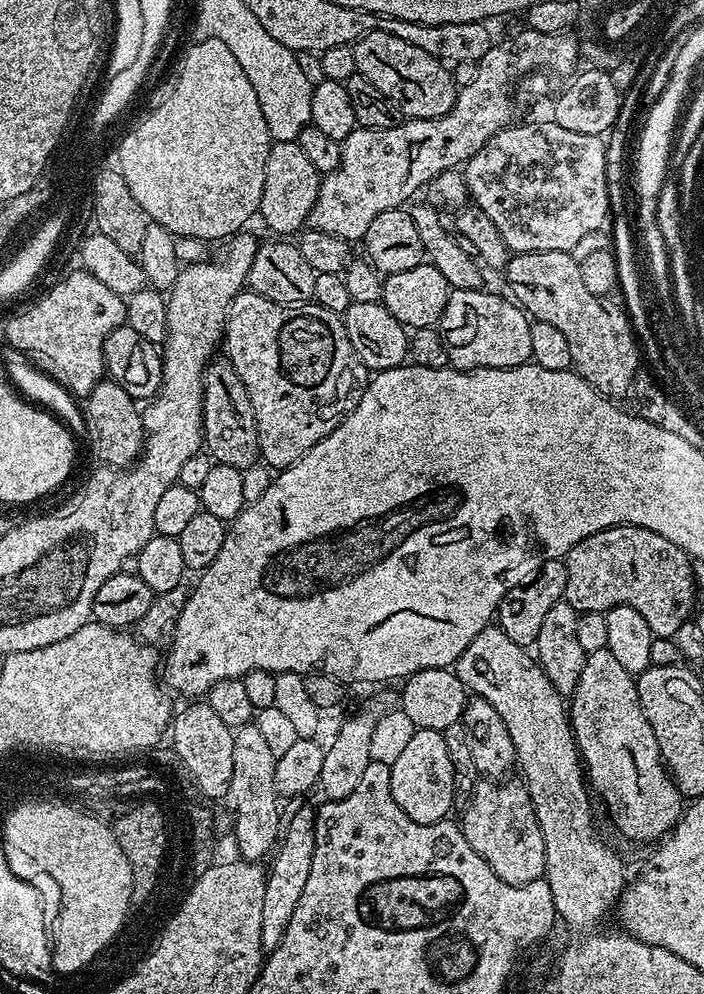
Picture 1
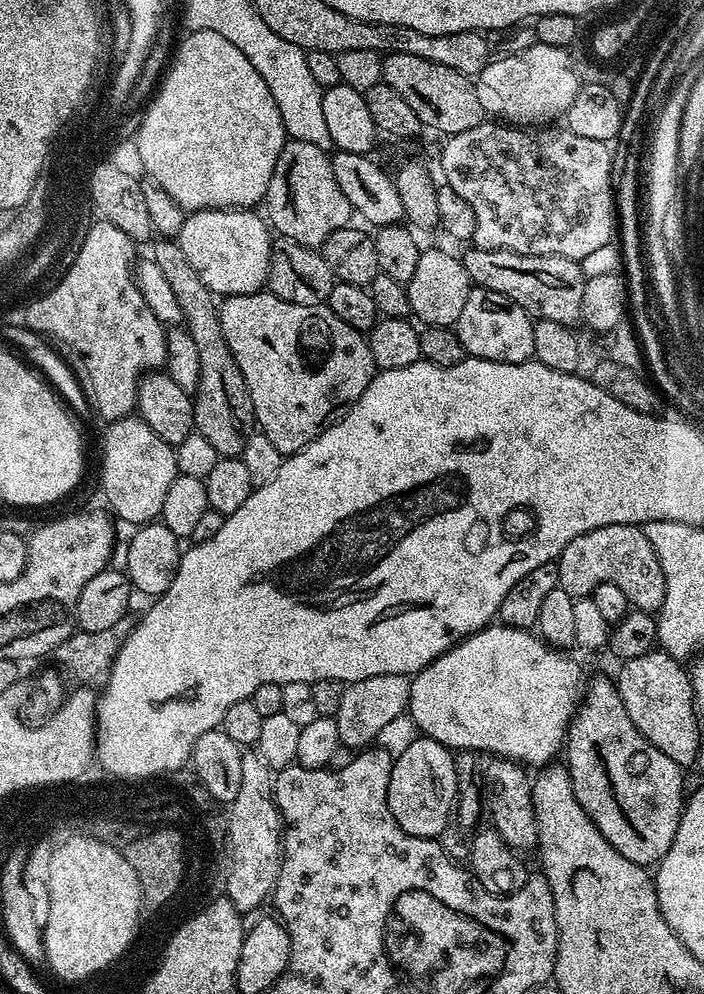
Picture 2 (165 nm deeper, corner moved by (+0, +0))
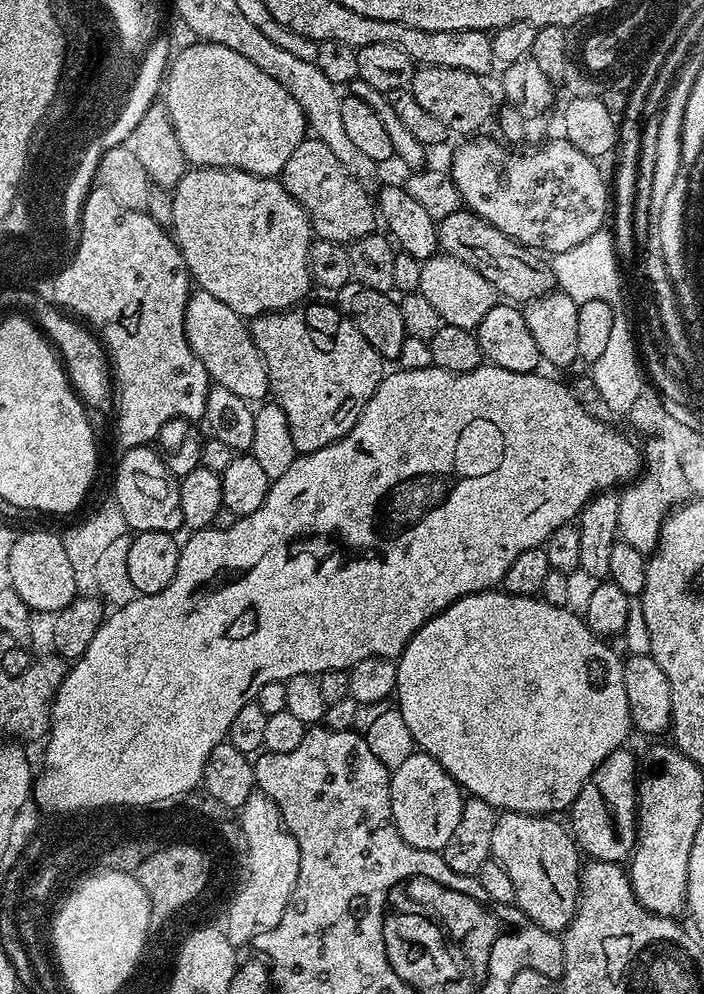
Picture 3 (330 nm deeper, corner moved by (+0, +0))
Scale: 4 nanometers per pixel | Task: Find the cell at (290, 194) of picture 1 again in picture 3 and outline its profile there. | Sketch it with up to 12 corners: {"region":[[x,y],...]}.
{"region":[[315,138],[278,179],[319,239],[377,231],[369,189]]}

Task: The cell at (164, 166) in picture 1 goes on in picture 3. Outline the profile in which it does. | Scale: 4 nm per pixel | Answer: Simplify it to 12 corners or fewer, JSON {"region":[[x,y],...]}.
{"region":[[227,46],[175,53],[185,161],[279,177],[302,106]]}

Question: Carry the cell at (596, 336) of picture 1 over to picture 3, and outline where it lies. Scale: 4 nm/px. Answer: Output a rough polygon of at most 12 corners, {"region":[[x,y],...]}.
{"region":[[472,212],[438,221],[443,255],[505,301],[556,288],[543,255]]}

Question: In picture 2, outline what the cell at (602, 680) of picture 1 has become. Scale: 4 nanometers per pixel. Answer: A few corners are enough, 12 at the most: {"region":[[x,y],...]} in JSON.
{"region":[[615,683],[582,692],[566,767],[630,862],[659,865],[685,769],[630,722]]}

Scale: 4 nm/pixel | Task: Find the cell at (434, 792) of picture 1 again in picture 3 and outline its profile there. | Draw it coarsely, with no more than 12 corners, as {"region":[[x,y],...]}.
{"region":[[414,750],[390,772],[390,810],[410,846],[440,852],[466,796]]}

